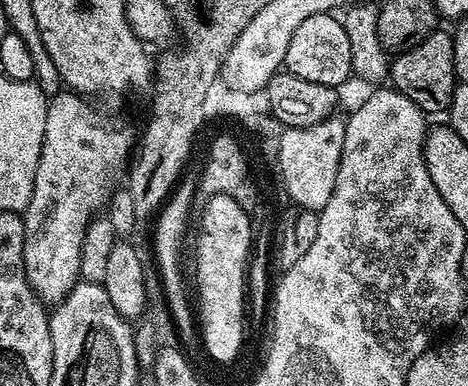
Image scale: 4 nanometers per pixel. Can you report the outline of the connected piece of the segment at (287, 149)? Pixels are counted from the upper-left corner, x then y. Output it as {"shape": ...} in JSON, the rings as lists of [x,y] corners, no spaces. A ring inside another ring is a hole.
{"shape":[[[332,116],[312,126],[293,126],[282,131],[279,144],[279,161],[291,194],[306,210],[321,211],[333,196],[333,184],[337,184],[337,168],[341,164],[341,148],[345,144],[346,121]]]}

